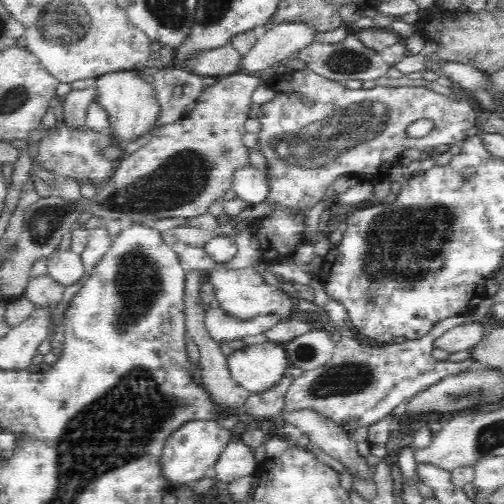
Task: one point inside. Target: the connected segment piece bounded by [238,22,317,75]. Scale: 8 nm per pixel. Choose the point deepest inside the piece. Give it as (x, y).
(277, 43)

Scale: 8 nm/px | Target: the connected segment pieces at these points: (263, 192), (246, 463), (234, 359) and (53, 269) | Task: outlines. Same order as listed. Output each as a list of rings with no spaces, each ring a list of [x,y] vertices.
[[[252,165],[244,166],[234,172],[232,189],[240,200],[248,206],[266,200],[268,190],[268,177],[263,172],[256,170]]]
[[[241,438],[234,439],[221,452],[214,466],[216,479],[230,484],[240,478],[256,475],[259,465],[255,462],[255,450],[243,444]]]
[[[270,341],[235,348],[226,360],[231,378],[250,395],[276,386],[290,367],[285,349]]]
[[[55,250],[46,257],[47,273],[62,286],[70,286],[80,280],[84,267],[78,253],[68,250]]]

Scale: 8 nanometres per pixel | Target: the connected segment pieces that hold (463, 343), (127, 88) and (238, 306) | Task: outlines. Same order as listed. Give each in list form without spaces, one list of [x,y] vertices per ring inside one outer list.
[[[469,320],[448,330],[438,340],[434,340],[433,345],[434,348],[441,348],[449,354],[462,352],[462,350],[474,348],[474,345],[482,340],[486,331],[480,322]]]
[[[123,69],[122,72],[110,72],[96,78],[96,102],[106,111],[114,145],[120,149],[128,142],[136,140],[136,136],[144,136],[148,130],[152,130],[152,126],[158,124],[160,104],[156,92],[151,84],[140,79],[137,73],[138,70]]]
[[[255,266],[243,269],[213,269],[205,272],[205,282],[214,285],[219,307],[231,318],[250,320],[257,316],[276,315],[282,321],[289,319],[295,310],[295,301],[280,287],[266,284]]]

